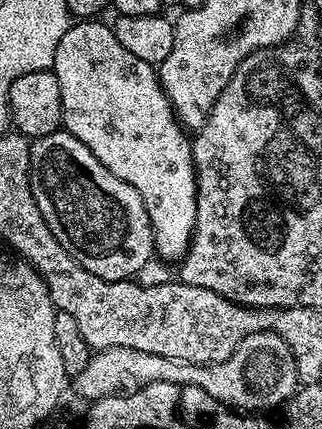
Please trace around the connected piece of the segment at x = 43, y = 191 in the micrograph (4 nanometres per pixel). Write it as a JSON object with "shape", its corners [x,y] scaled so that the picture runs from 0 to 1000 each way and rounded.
{"shape":[[[183,301],[146,319],[99,326],[90,338],[90,420],[96,450],[109,459],[109,478],[121,478],[121,497],[134,497],[134,515],[146,515],[146,534],[171,543],[171,562],[233,599],[258,627],[295,636],[295,646],[320,646],[339,660],[373,650],[410,653],[422,632],[438,632],[478,601],[475,527],[469,506],[457,506],[457,478],[444,478],[444,459],[394,431],[394,422],[370,422],[258,329],[245,329],[217,305]]]}

